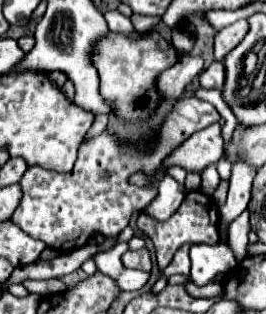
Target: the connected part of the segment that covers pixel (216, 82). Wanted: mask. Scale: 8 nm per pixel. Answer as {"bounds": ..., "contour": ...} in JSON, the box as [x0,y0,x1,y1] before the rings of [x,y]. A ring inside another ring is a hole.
{"bounds":[200,61,226,89],"contour":[[[214,61],[208,69],[200,73],[200,85],[206,89],[222,89],[224,79],[226,79],[226,69],[218,61]]]}

